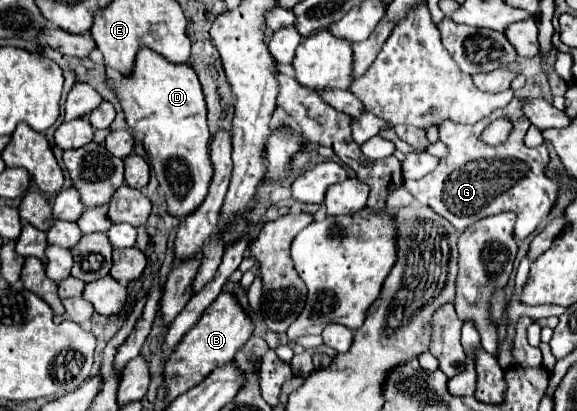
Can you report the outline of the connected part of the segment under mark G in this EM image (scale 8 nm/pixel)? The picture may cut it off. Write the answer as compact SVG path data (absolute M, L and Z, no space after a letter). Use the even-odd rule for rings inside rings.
M512 98L512 102L504 110L496 110L472 126L454 122L444 122L444 126L438 126L440 140L450 150L448 156L440 160L440 166L432 174L426 174L420 180L406 180L404 188L420 204L428 204L436 214L444 216L458 232L484 216L510 210L518 216L514 230L516 240L524 240L526 236L534 234L534 230L544 222L544 218L550 214L558 200L560 180L546 174L546 168L550 164L550 154L546 146L524 146L524 134L530 126L530 120L524 116L522 106L524 98ZM502 114L510 116L514 122L514 130L508 142L496 148L484 146L478 140L480 132L486 128L488 122Z

